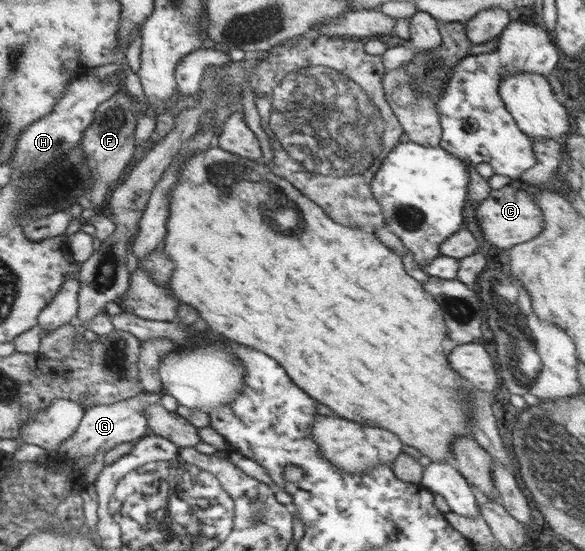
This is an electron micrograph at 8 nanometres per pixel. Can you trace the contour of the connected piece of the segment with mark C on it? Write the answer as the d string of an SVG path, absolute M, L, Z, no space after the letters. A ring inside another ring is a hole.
M507 184L500 189L491 190L489 197L477 207L477 222L483 229L483 237L495 247L510 249L517 243L525 243L536 238L543 231L543 212L537 202L525 191L517 191Z

